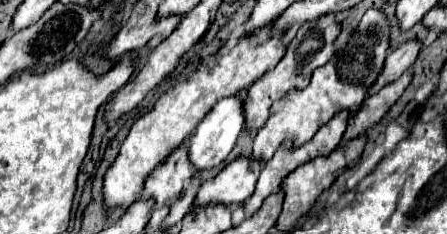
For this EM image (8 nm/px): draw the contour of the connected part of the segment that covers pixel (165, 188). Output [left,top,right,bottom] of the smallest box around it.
[140,143,192,205]

